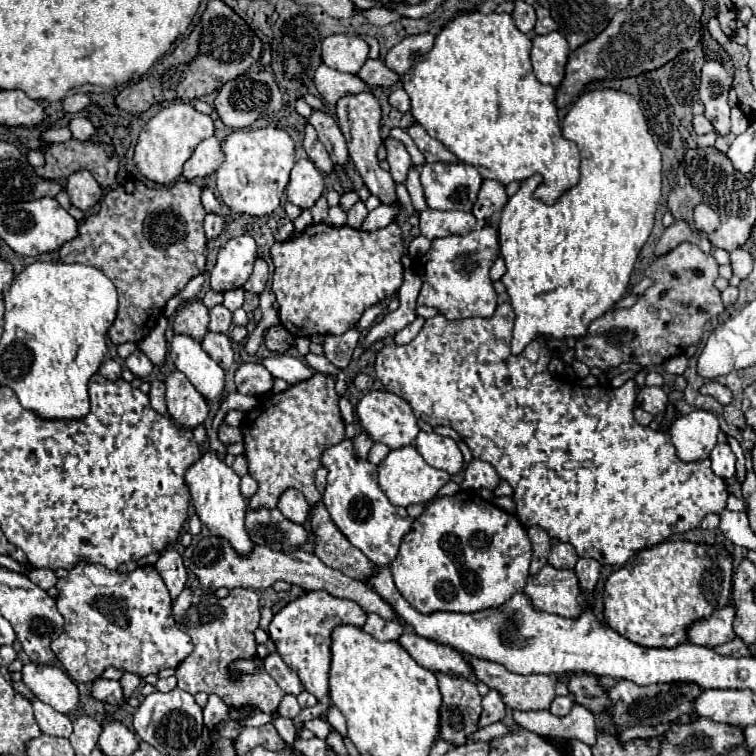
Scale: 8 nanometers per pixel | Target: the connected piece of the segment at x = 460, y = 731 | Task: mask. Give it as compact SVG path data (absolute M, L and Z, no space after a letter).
M437 672L439 690L443 694L441 704L441 738L457 746L465 742L465 736L477 730L481 716L481 696L475 682L463 676L447 676Z

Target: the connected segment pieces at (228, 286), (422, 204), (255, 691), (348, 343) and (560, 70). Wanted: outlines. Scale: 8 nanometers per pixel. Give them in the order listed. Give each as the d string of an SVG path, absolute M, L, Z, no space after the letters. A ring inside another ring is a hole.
M241 234L227 240L217 254L215 268L211 270L211 288L217 292L241 288L251 276L255 258L257 244L251 234Z
M415 168L409 170L409 176L407 176L407 192L411 196L411 202L415 206L417 212L423 212L427 210L427 202L425 202L425 196L423 196L423 188L421 188L421 182L419 182L419 172Z
M185 588L173 600L173 618L177 628L191 636L193 652L175 668L177 686L189 694L217 694L231 708L251 706L257 712L275 712L285 692L265 670L255 676L245 676L243 680L231 680L227 672L233 660L257 656L257 642L253 632L259 628L259 608L259 596L255 594L255 590L235 588L229 592L227 598L219 600L211 592Z
M355 328L347 330L343 336L331 336L331 334L327 334L325 336L325 344L323 344L325 358L333 366L337 366L339 370L347 368L347 364L353 358L353 350L357 346L357 340L359 340L359 332Z
M551 32L545 36L535 36L531 50L531 64L537 80L557 88L565 76L567 54L569 46L563 34Z

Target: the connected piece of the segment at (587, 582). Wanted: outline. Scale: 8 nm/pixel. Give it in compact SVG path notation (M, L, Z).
M579 558L577 566L575 566L575 572L579 576L579 586L581 590L593 590L597 580L599 580L599 570L601 570L601 564L593 558Z

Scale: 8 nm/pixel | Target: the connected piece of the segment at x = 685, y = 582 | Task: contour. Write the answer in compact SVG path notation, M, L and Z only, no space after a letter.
M667 540L641 550L631 562L613 572L605 582L603 604L607 624L627 640L647 648L675 648L687 642L687 630L693 622L709 618L713 610L729 606L731 600L731 556L723 546L695 544L689 540Z

